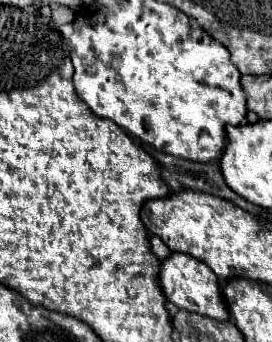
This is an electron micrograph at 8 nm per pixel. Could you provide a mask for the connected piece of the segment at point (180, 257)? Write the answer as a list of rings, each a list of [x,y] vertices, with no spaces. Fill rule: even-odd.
[[[170,253],[160,263],[158,277],[160,277],[162,293],[176,307],[186,309],[186,311],[192,311],[192,313],[198,313],[198,315],[206,315],[206,317],[212,317],[212,319],[218,319],[218,321],[230,319],[228,309],[224,305],[224,299],[220,295],[218,277],[202,261],[198,261],[198,259],[194,259],[194,257],[186,255],[186,253]]]

